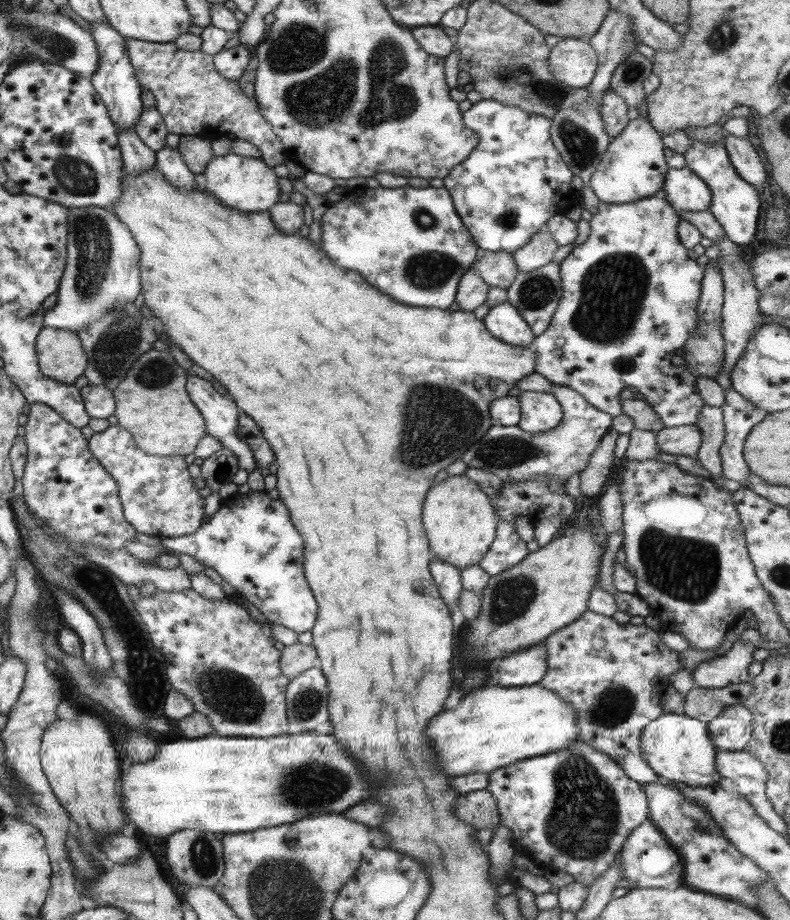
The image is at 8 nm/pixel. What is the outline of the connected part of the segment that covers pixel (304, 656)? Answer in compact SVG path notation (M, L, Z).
M296 642L280 651L278 667L287 680L293 680L301 671L316 665L316 650L312 645Z

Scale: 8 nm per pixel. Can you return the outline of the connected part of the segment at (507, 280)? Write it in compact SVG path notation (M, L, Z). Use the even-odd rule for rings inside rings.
M487 252L481 258L475 258L470 264L473 270L489 287L506 289L517 276L518 268L513 260L512 253Z

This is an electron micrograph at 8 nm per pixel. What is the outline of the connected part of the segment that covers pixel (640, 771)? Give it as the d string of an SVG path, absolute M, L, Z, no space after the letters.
M589 610L577 620L552 632L543 642L546 654L546 669L538 685L550 690L572 708L576 720L576 738L607 755L619 768L640 785L658 780L658 776L647 766L639 750L639 735L646 724L665 713L660 698L669 686L669 677L681 670L677 651L669 649L661 641L661 632L644 624L618 624L610 616Z

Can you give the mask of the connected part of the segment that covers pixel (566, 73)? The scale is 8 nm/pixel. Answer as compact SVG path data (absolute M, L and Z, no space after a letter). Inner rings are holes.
M575 37L562 38L548 54L553 78L571 88L587 87L597 65L595 49L586 40Z

